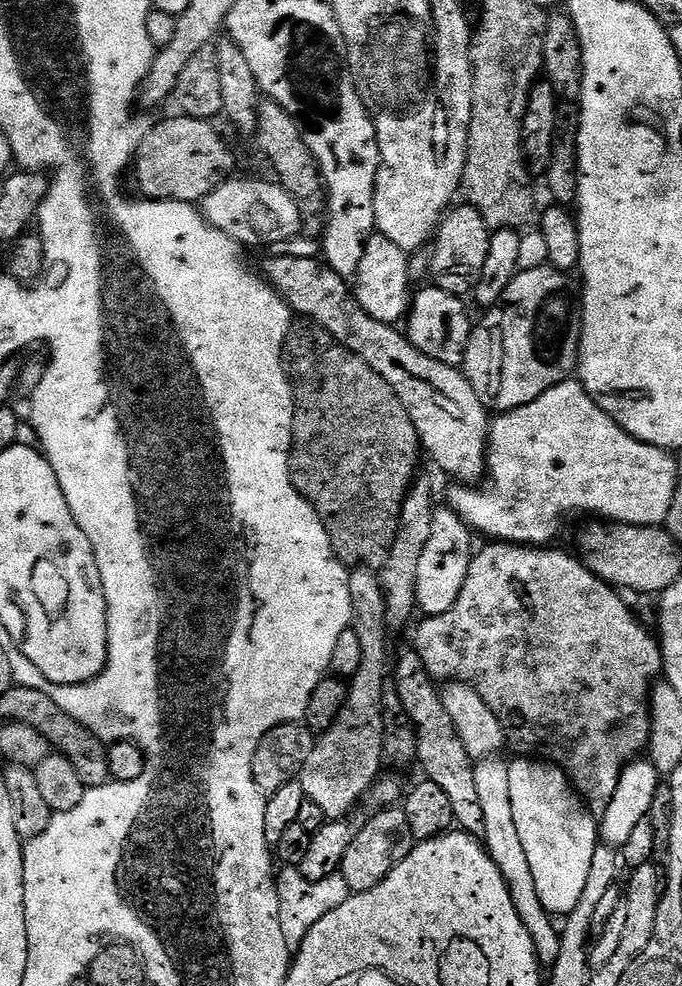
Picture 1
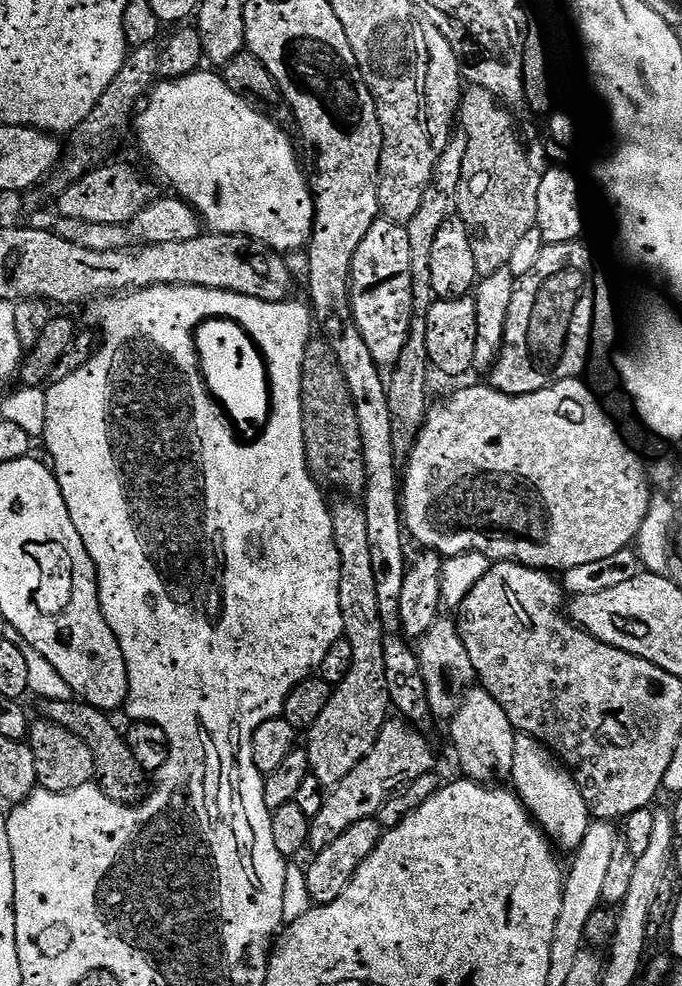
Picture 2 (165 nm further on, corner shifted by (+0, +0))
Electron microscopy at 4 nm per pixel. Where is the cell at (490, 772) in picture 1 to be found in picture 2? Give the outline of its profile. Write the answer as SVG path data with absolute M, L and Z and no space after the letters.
M472 686L467 689L460 709L450 721L452 744L456 747L456 760L465 777L478 784L491 785L496 772L511 773L514 766L514 738L518 735L510 718L490 693L482 687Z

